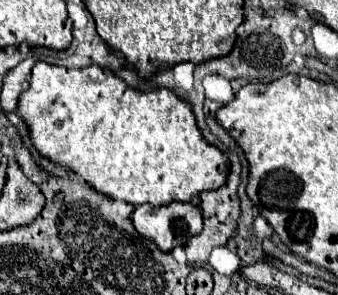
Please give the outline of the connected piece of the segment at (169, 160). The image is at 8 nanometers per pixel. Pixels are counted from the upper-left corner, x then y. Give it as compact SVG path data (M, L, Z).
M38 62L32 68L28 90L18 98L18 114L28 126L30 140L42 158L76 172L94 190L112 200L134 206L150 204L154 208L170 202L190 202L202 192L220 188L230 172L228 158L202 138L192 110L172 90L158 88L152 92L138 92L128 88L118 76L112 76L112 72L96 66L68 70Z

